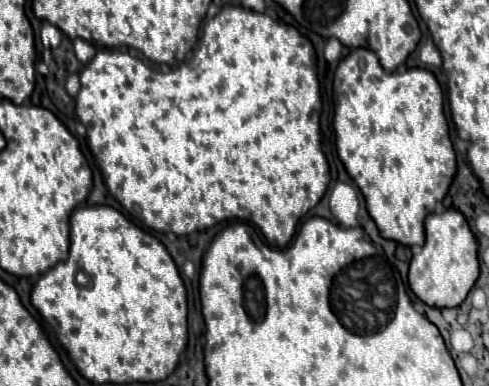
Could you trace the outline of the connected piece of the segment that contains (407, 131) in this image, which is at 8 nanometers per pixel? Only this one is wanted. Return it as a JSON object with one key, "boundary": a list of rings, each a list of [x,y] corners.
{"boundary":[[[352,49],[334,73],[336,153],[366,201],[378,233],[400,245],[424,243],[424,219],[448,193],[456,155],[442,111],[442,89],[428,69],[384,73],[370,49]]]}

